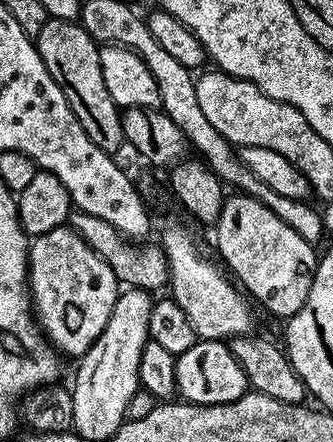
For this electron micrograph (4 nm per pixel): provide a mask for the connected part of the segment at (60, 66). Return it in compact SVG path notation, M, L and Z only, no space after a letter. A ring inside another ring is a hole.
M48 18L47 24L34 36L33 42L53 81L61 85L61 93L65 93L69 109L73 109L77 121L81 121L81 129L89 133L89 141L93 141L97 149L108 153L115 153L119 146L123 147L125 140L121 109L115 104L113 97L109 97L109 89L105 89L105 77L101 77L100 44L89 37L82 23L53 18Z

